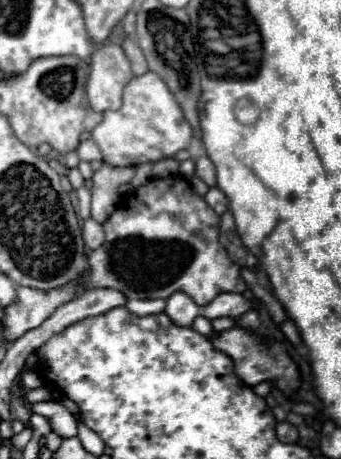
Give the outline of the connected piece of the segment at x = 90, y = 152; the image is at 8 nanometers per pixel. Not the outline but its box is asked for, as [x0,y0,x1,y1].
[77,138,101,162]

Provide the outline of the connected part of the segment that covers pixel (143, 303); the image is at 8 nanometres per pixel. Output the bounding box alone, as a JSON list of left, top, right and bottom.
[125,300,163,316]

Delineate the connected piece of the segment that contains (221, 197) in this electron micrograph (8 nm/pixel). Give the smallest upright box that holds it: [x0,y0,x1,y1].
[205,186,227,214]

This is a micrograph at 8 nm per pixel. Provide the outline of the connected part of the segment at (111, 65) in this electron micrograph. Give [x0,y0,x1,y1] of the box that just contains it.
[87,44,133,110]

